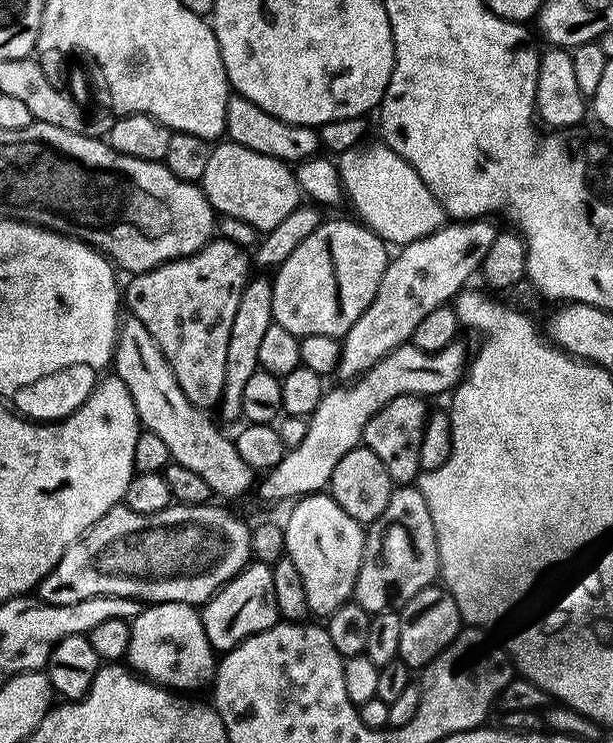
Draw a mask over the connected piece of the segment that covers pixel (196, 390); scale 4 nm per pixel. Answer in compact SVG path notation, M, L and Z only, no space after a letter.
M213 238L209 240L205 248L199 248L194 254L183 256L180 260L171 260L162 266L158 266L149 272L138 272L131 277L132 280L126 284L126 308L131 315L138 318L138 322L142 322L142 326L146 326L146 330L150 330L150 334L154 338L154 342L158 342L158 346L162 350L162 354L166 358L166 362L170 366L170 370L174 370L174 378L178 378L178 386L182 386L182 390L186 394L186 398L190 398L192 404L205 410L212 410L220 403L220 395L224 389L224 379L226 378L226 350L230 342L230 326L234 326L234 314L238 314L238 302L244 293L244 286L250 279L250 271L248 272L248 260L250 264L250 256L243 248L239 248L234 242L223 238Z

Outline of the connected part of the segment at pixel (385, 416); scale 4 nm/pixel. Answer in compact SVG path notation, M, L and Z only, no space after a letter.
M399 396L394 398L394 402L386 402L386 406L382 406L382 410L378 410L378 414L370 418L370 422L366 422L363 447L378 454L393 485L411 485L421 475L418 453L422 451L422 434L430 415L430 408L424 404L427 403L423 396Z

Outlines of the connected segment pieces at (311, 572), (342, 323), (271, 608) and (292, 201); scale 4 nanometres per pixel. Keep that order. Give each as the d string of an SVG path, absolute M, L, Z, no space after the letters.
M330 494L299 497L291 505L288 521L283 521L284 551L294 562L306 589L309 613L328 617L338 606L349 603L356 590L358 570L364 557L365 525L359 524Z
M325 219L314 230L314 234L310 234L310 238L306 238L306 242L295 248L290 258L286 258L286 262L275 269L272 280L272 318L275 323L286 326L290 334L299 337L330 334L343 338L350 326L354 326L354 322L362 318L366 306L374 302L374 294L378 294L382 274L388 269L390 248L370 229L355 219L352 220Z
M259 562L249 563L232 580L228 580L199 609L206 638L210 638L217 653L223 654L237 648L246 638L262 630L272 628L278 622L276 603L274 602L274 578L269 565Z
M220 142L212 148L210 162L206 162L202 187L205 198L219 215L250 222L250 226L254 226L260 234L274 230L274 226L278 226L286 214L302 203L295 171L289 165L283 160L246 150L246 146L231 142Z

